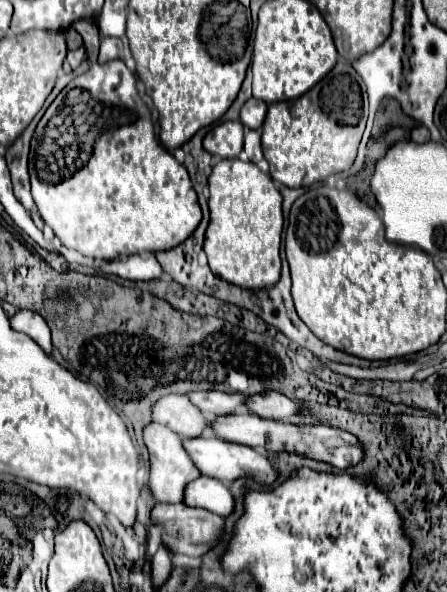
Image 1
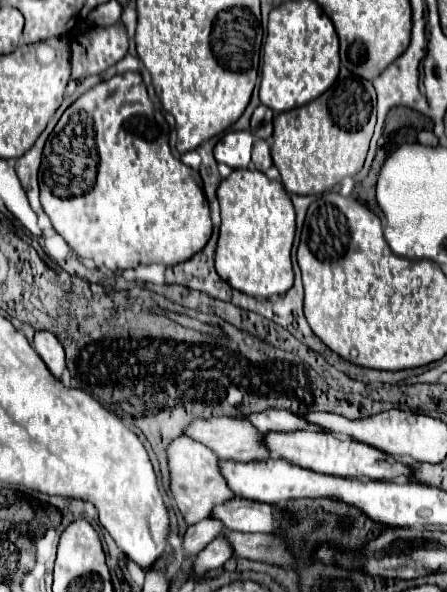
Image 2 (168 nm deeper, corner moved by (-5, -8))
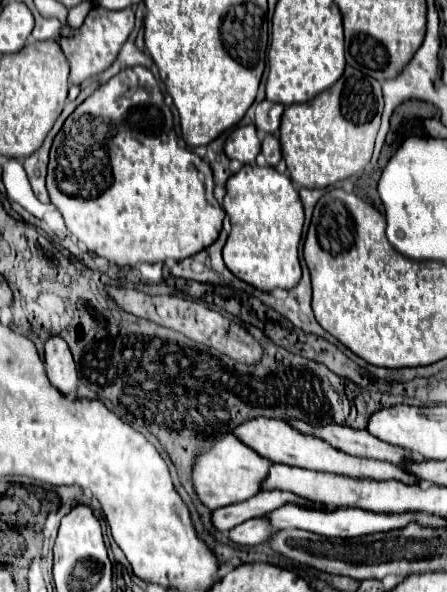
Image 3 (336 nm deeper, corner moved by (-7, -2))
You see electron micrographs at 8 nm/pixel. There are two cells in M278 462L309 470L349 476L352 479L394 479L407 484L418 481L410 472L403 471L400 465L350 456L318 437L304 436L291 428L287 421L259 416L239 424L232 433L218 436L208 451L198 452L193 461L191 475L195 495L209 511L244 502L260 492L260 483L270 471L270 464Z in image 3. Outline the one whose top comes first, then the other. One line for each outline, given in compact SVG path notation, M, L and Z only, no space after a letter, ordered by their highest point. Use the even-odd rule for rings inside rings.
M259 416L246 423L239 424L232 431L233 435L239 441L246 444L259 456L265 457L271 463L285 463L296 467L322 472L330 472L336 475L349 476L352 479L372 479L372 480L400 480L407 484L416 483L410 472L403 471L402 466L383 462L382 460L373 460L368 458L359 458L350 456L342 450L338 450L327 444L327 441L320 440L314 436L304 436L291 428L287 421L264 418Z
M233 433L218 436L208 451L198 452L192 466L192 485L198 500L213 511L223 506L244 502L260 492L260 483L270 471L269 460L251 450Z

